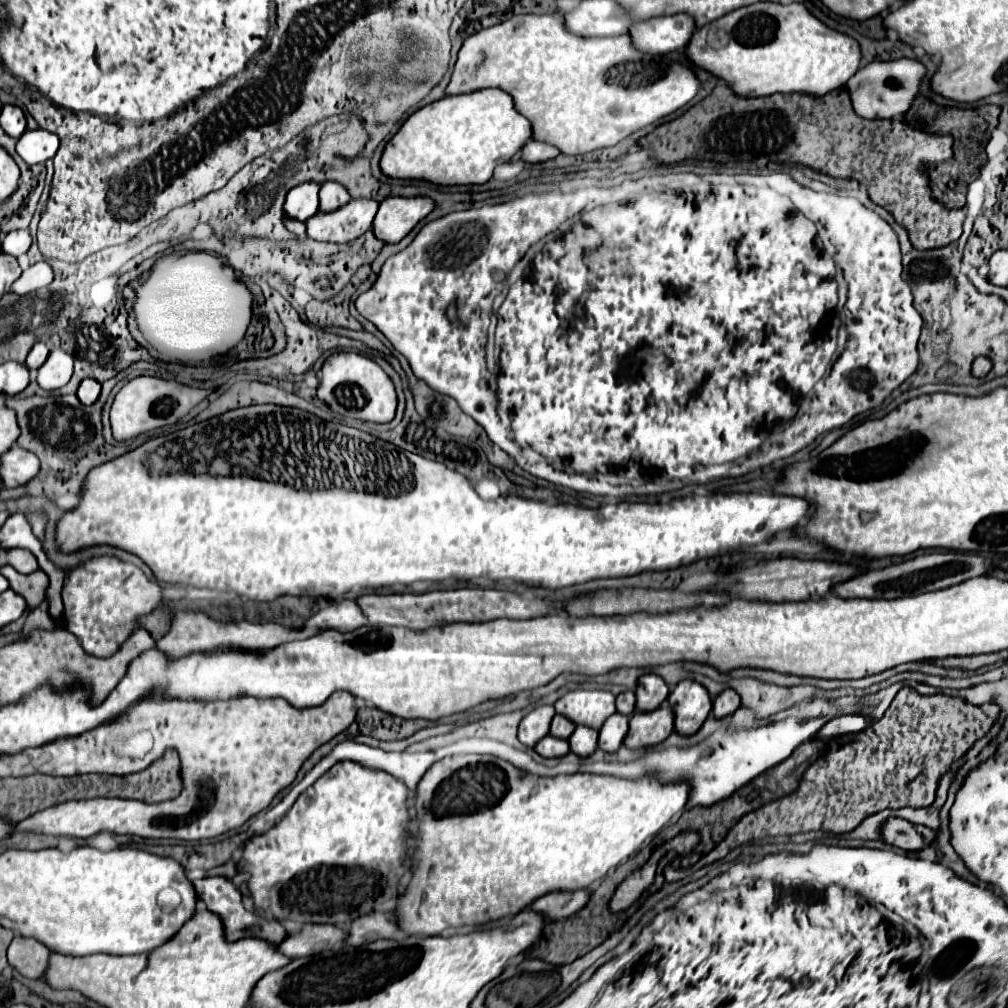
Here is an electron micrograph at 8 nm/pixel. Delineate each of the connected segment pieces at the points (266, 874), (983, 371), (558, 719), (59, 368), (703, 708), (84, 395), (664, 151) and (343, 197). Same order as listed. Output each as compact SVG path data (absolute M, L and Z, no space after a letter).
M338 762L336 766L332 766L324 776L320 776L320 780L316 780L316 784L312 788L308 788L308 792L302 792L300 800L292 806L292 810L288 812L288 816L284 816L284 820L280 824L276 824L272 830L268 830L266 834L254 836L246 842L244 846L244 854L242 860L238 862L238 870L240 872L250 872L252 878L248 882L248 888L252 892L254 898L254 908L258 912L270 912L278 922L316 922L316 924L340 924L340 928L348 928L356 918L372 914L376 910L392 910L396 908L396 896L400 896L410 880L412 868L406 864L406 828L404 824L410 822L410 814L408 814L408 798L410 792L406 788L406 784L402 784L398 778L390 776L384 770L372 770L366 768L358 762Z
M978 356L972 364L972 374L974 376L986 376L990 372L990 368L992 368L992 360L986 356Z
M556 714L554 718L552 718L552 726L550 726L550 734L552 736L560 736L560 738L570 738L570 734L574 732L574 728L576 728L576 724L572 722L572 720L568 720L568 718L564 718L562 714Z
M54 348L48 356L48 360L38 368L38 384L44 390L58 390L64 384L68 384L72 376L72 356L68 356L64 350Z
M692 678L678 682L670 692L668 702L676 712L676 730L684 732L686 736L698 732L712 710L712 698L708 690Z
M86 378L82 380L82 384L78 386L78 398L82 404L94 404L100 396L100 382L92 380L92 378Z
M720 82L714 92L702 100L700 104L692 106L684 116L670 120L658 126L652 134L640 140L640 144L652 150L652 158L662 164L676 164L684 158L696 160L714 160L720 164L728 164L732 160L752 160L758 154L772 154L774 160L780 162L798 162L804 166L812 166L834 178L854 178L864 182L870 194L870 200L882 208L886 208L898 224L902 224L912 240L912 246L918 250L948 246L962 236L962 226L968 208L948 210L942 206L934 196L928 182L928 174L924 168L934 168L952 158L954 138L950 134L930 134L920 128L910 126L904 120L866 120L860 118L850 100L850 92L846 88L834 90L826 96L812 96L812 94L772 94L760 98L742 98L738 96L728 84Z
M326 180L320 188L320 210L322 212L332 212L346 204L350 200L350 194L344 184L336 180Z

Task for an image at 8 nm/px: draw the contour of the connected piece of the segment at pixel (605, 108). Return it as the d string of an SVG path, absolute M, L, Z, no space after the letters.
M520 14L520 16L512 16L510 20L506 20L502 24L496 24L492 28L484 28L484 30L468 36L464 40L464 44L462 44L462 48L458 52L458 62L454 66L452 80L448 84L446 94L466 94L466 92L480 90L480 88L502 88L502 90L506 90L514 98L516 110L532 120L532 124L534 124L532 128L534 128L534 138L536 140L550 142L550 144L558 146L562 154L586 154L586 152L594 152L594 150L600 150L600 148L616 146L620 140L624 140L630 134L642 130L644 126L654 124L656 120L660 120L664 116L670 116L678 108L686 106L700 92L702 82L698 80L692 64L686 58L672 60L672 58L666 58L666 56L660 56L660 54L658 56L646 54L646 52L638 50L632 44L632 38L628 34L626 36L612 36L612 38L584 38L584 36L576 36L576 34L568 32L566 22L564 22L564 18L560 14Z

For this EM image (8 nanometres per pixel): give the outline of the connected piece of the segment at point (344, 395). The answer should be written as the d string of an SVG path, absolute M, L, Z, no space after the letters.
M338 352L324 362L318 398L326 402L334 412L366 422L390 422L398 402L390 376L374 360L356 352Z

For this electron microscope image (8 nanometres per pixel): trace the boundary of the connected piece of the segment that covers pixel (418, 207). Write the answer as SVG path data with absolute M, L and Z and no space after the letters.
M392 196L380 202L378 214L374 218L374 232L380 240L392 244L400 242L422 218L434 210L436 202L430 196Z

